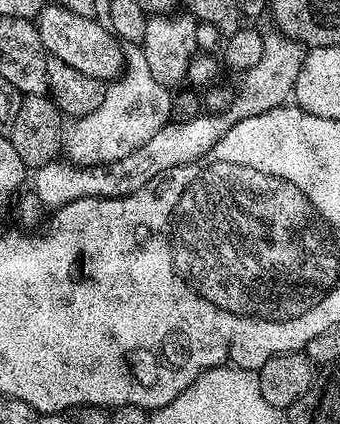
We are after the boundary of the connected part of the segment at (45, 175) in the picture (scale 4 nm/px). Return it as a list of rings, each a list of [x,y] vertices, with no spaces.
[[[274,28],[265,31],[262,39],[264,56],[260,56],[260,64],[256,64],[256,68],[245,71],[246,90],[239,89],[235,93],[232,106],[227,111],[183,122],[169,121],[164,128],[160,128],[160,132],[156,132],[156,136],[152,136],[152,140],[148,140],[148,144],[144,144],[144,148],[136,148],[136,152],[128,152],[124,160],[116,160],[114,163],[76,166],[66,160],[55,160],[44,164],[33,171],[33,193],[38,194],[51,211],[81,198],[122,198],[125,194],[136,192],[136,188],[144,188],[148,179],[164,173],[172,166],[183,166],[200,160],[200,156],[208,153],[240,120],[287,105],[294,93],[296,76],[300,76],[300,64],[304,64],[306,50],[302,43],[292,41]]]

